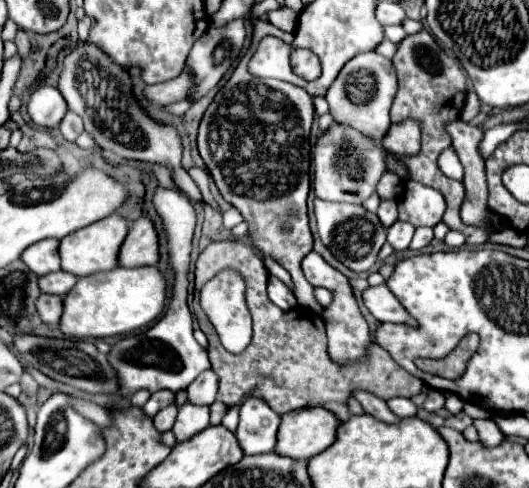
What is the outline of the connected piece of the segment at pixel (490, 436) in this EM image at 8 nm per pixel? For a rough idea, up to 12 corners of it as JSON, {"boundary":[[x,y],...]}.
{"boundary":[[492,418],[474,420],[480,442],[498,446],[504,442],[504,432]]}

